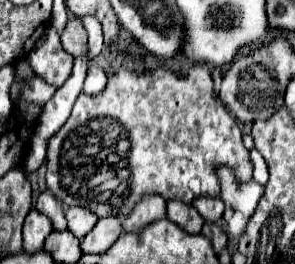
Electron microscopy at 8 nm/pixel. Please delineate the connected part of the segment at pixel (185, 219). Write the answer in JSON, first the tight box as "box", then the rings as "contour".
{"box":[168,200,204,234],"contour":[[[178,200],[168,202],[168,220],[178,224],[188,234],[200,234],[202,226],[204,226],[204,220],[198,214],[198,210],[194,210],[194,206],[178,202]]]}

